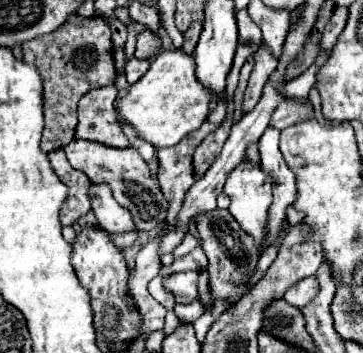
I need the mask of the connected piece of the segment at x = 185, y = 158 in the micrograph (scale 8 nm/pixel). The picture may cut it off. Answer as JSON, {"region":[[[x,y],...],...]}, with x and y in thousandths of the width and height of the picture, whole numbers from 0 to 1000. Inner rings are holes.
{"region":[[[562,346],[545,368],[518,380],[496,408],[468,414],[468,419],[441,419],[435,425],[435,516],[452,561],[463,561],[463,606],[457,606],[457,635],[474,646],[490,640],[490,601],[501,595],[507,550],[534,516],[529,493],[529,436],[540,414],[573,385],[573,374],[595,368],[590,351]]]}

